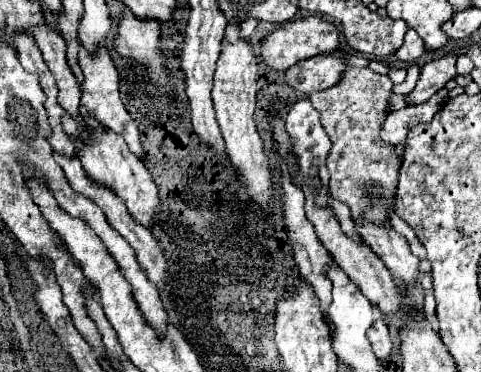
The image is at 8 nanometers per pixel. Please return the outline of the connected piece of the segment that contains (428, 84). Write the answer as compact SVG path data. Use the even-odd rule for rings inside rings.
M442 55L440 59L434 59L422 67L420 79L414 87L414 91L408 95L408 103L424 103L428 101L438 89L442 89L450 79L456 77L456 55Z

